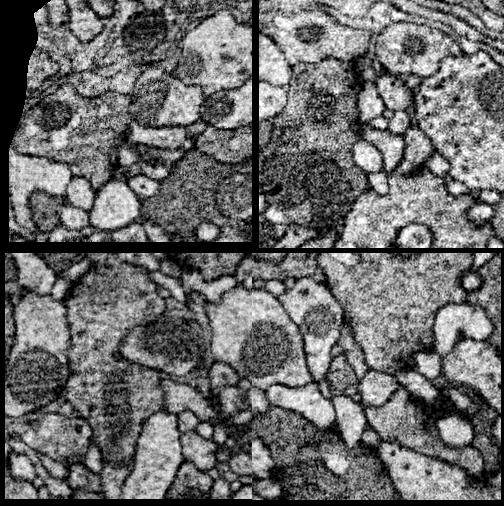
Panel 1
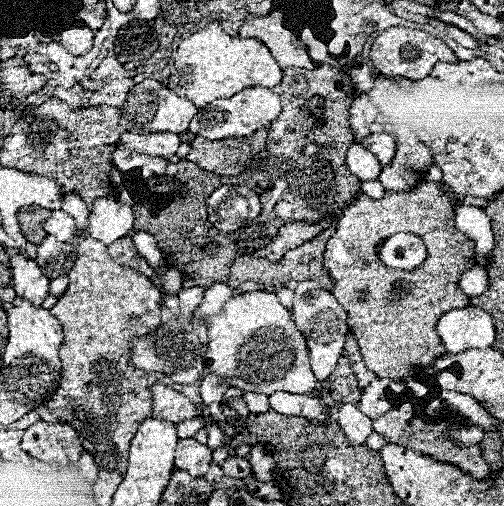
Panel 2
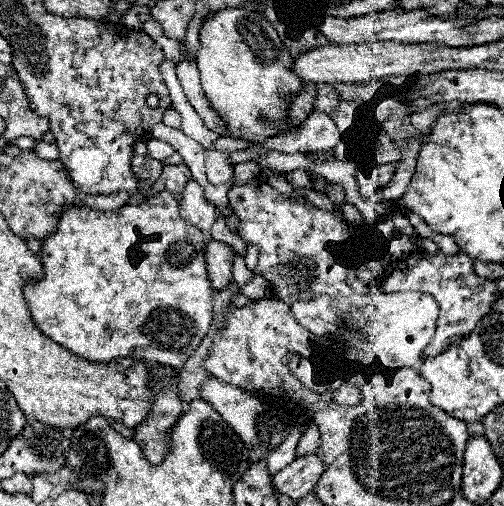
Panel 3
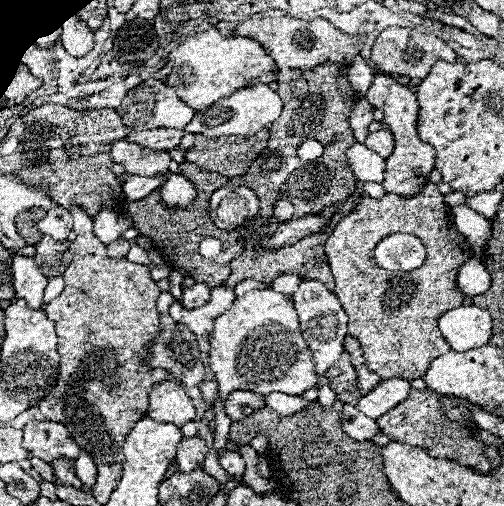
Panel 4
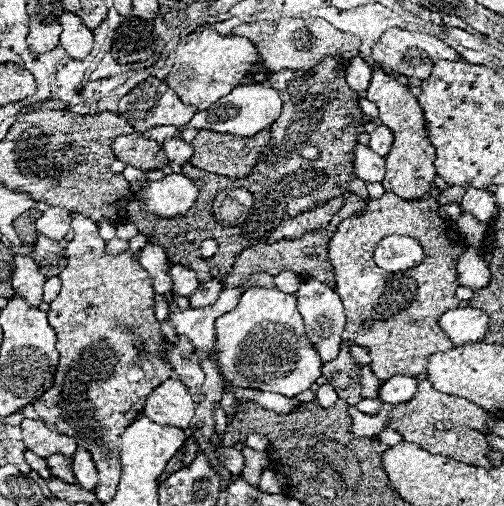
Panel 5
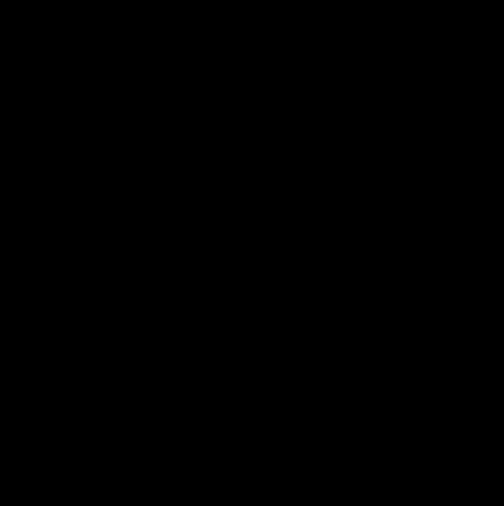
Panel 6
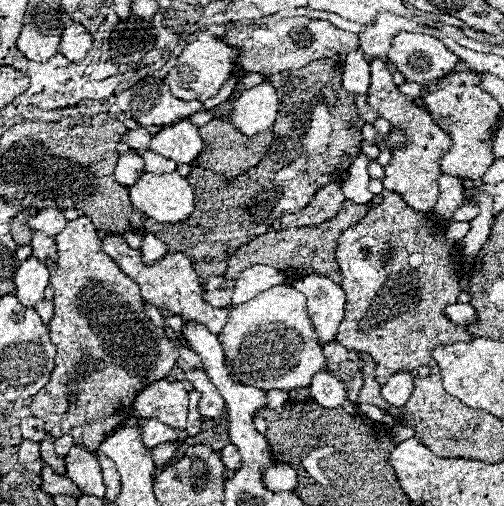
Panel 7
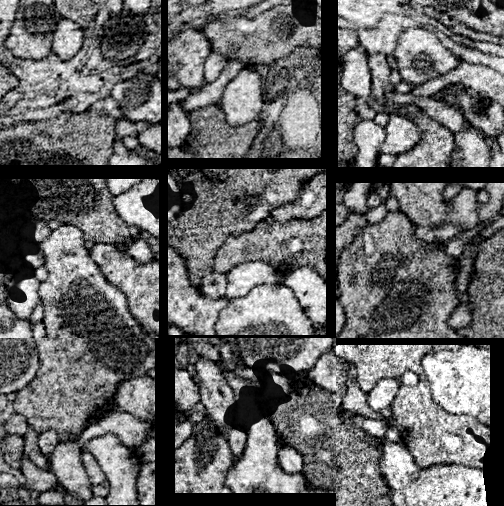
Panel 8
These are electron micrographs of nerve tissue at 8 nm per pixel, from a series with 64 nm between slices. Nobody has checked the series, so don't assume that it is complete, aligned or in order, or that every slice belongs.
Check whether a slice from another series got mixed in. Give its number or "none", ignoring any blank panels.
3

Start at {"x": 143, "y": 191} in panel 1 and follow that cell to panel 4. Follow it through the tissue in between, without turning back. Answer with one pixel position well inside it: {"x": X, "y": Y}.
{"x": 136, "y": 188}

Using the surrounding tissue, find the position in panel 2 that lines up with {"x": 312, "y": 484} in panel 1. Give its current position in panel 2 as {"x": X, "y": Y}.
{"x": 315, "y": 491}

